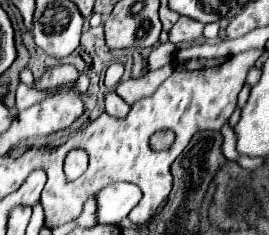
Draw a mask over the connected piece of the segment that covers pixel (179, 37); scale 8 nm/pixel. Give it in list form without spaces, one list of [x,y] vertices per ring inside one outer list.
[[[179,17],[179,21],[173,25],[169,31],[169,41],[171,43],[189,43],[195,41],[203,35],[203,27],[199,21],[193,21],[189,17]]]

